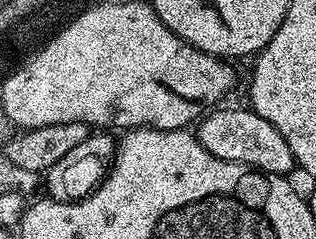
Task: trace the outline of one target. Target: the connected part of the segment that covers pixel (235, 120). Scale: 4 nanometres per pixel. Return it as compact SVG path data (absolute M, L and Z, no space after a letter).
M245 106L225 107L203 114L197 124L199 127L198 131L196 130L196 137L200 145L208 149L208 153L212 153L212 157L233 163L244 163L247 167L262 171L266 175L286 177L291 174L292 169L295 170L297 163L294 154L288 149L288 141L280 137L280 129L276 129L276 125L264 121L264 117L260 117L253 109L247 109Z

